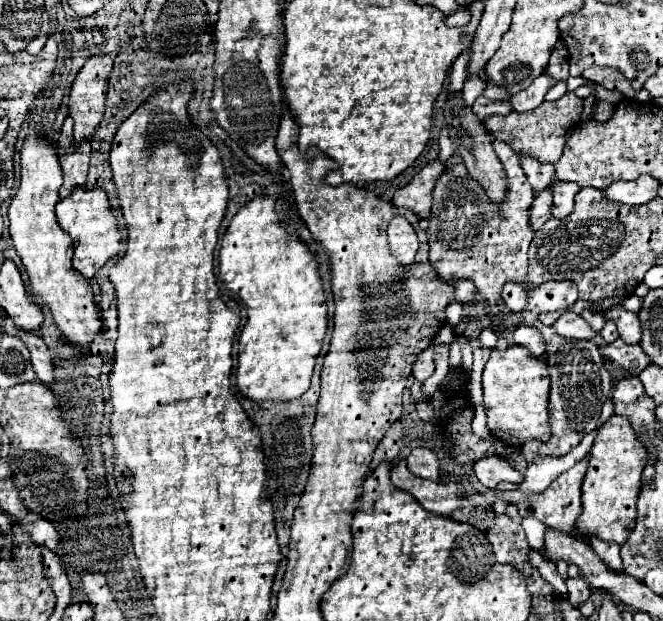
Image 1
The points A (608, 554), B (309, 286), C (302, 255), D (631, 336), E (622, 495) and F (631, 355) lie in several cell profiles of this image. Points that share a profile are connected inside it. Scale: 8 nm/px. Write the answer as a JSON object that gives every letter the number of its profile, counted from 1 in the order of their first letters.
{"A":1,"B":2,"C":2,"D":3,"E":4,"F":5}

